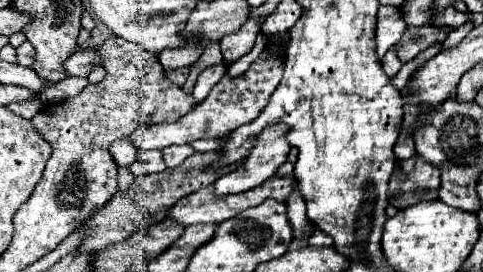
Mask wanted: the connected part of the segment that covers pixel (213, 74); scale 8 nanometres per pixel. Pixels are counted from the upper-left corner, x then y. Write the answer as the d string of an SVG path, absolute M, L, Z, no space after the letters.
M219 63L219 65L211 65L207 69L201 71L201 75L197 77L197 83L195 83L195 89L193 89L193 95L195 95L195 101L199 103L201 99L205 99L205 95L211 91L211 87L221 79L221 75L225 75L227 71L227 63Z

